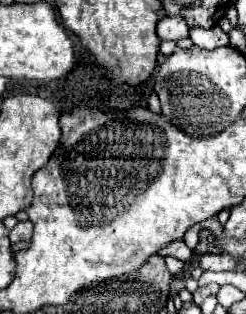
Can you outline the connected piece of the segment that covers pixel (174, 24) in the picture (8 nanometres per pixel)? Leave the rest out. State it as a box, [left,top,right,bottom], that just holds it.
[157,16,189,40]

